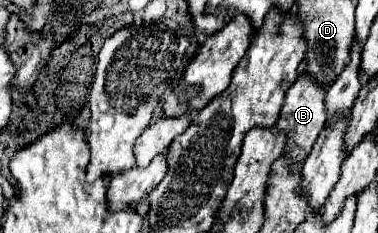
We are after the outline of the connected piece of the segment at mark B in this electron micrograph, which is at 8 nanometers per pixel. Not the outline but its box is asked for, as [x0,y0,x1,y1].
[277,74,327,160]

